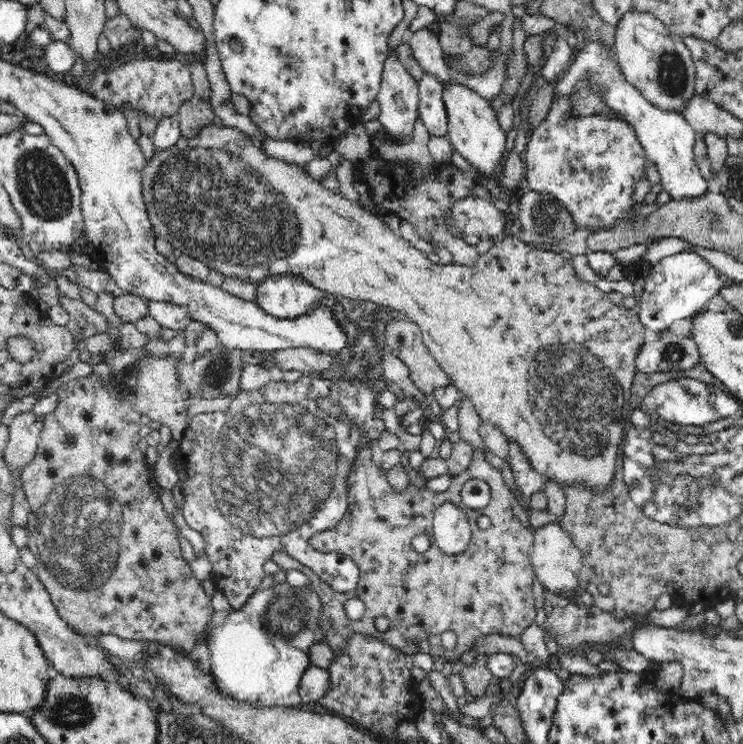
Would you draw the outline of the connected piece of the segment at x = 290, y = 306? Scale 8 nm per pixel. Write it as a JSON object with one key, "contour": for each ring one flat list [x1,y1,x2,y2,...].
{"contour":[[298,275,269,277,256,286,257,306,276,319,292,320,302,316,326,295]]}

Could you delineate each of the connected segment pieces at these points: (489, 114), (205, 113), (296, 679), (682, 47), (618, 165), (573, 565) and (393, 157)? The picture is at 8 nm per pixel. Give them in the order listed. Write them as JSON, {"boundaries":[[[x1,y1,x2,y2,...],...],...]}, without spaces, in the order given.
{"boundaries":[[[444,82,442,90,446,114,448,115,448,139,451,149,454,149,462,158,473,166,479,183,494,189,498,172,503,163,506,150,506,132,500,127,496,119,496,111,492,108,489,99,483,99,477,92,458,84,457,82]],[[193,92,191,100,186,100,179,108,178,112,179,127,181,136,186,138,194,138,200,134,200,128,208,126,212,123,220,123,218,121,210,101,204,100]],[[284,582,266,588,264,592,254,591,239,609,230,610,223,624,212,628,205,639,218,691,254,704,276,703,292,692,298,692,304,672,312,666,308,648,322,638,322,632,318,630,322,608,318,592,300,588,296,594,296,588,290,588]],[[630,8,615,26,614,43,614,57,619,65,621,74,625,76,629,84,649,104,659,108,659,110,682,113,684,106,692,99,695,92,695,62,683,39,672,36,665,24,659,22,652,14,637,12,637,10]],[[567,95,553,98,546,120,529,137,526,150,522,154,525,164,523,188,538,192,554,194,556,199,562,201,562,205,570,211,576,230,589,227,592,230,608,230,618,223,634,224,639,216,625,218,626,213,632,207,639,207,631,199,632,185,638,182,644,175,644,160,647,157,641,142,635,135,635,131,626,119,613,120,605,115,575,116,568,115]],[[551,522,543,528,535,530,535,538,529,552,533,572,543,588,552,593,570,592,579,588,579,574,583,556,580,549,574,546,570,535,560,527,560,523]],[[418,116,414,123,413,137,407,143,392,145,376,138,371,140,371,149,386,161,418,163,426,175,433,177,435,162,429,153,430,137,430,131]]]}

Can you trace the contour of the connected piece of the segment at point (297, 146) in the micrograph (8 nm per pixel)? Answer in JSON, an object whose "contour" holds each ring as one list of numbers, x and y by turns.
{"contour":[[268,139,260,147,268,156,277,158,282,162,297,164,302,168,310,162,310,159,315,157,309,142]]}

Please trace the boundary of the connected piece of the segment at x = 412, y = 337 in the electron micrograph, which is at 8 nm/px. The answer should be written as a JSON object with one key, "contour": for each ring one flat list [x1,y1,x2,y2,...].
{"contour":[[394,320,384,329,386,346,407,367,410,379,422,393,430,396,436,388,452,385,452,381,424,344,421,328,414,322]]}

